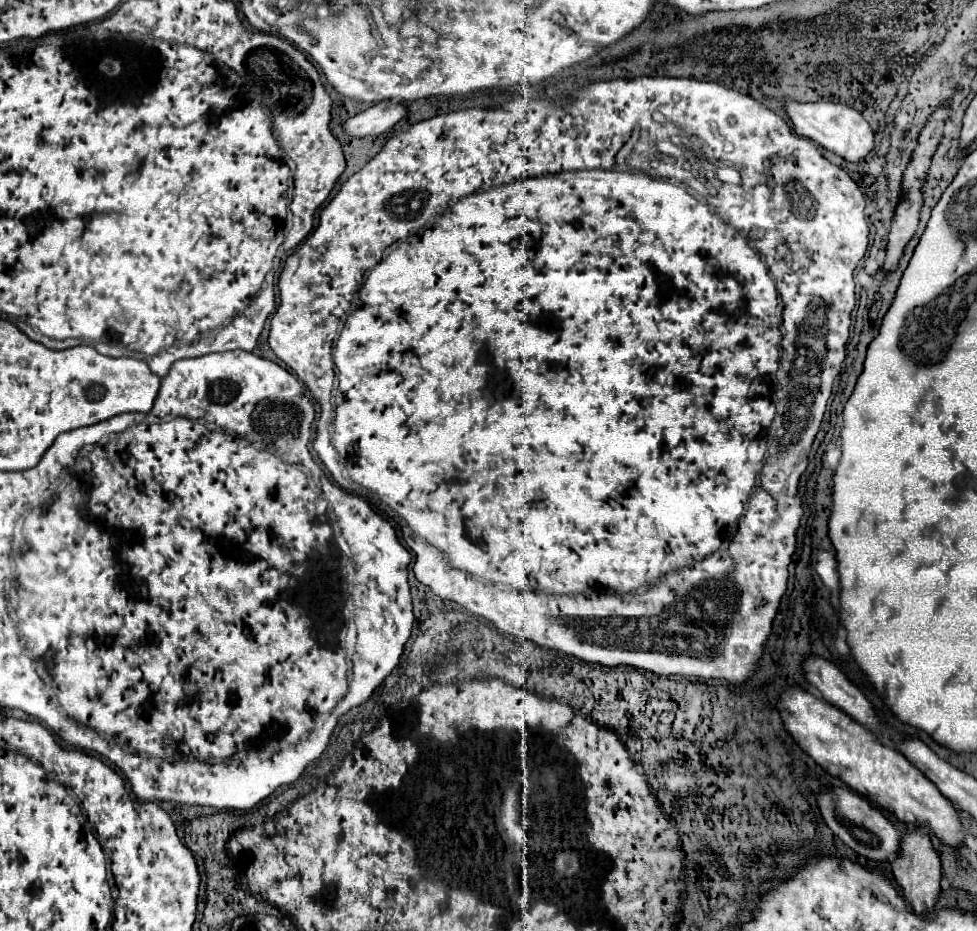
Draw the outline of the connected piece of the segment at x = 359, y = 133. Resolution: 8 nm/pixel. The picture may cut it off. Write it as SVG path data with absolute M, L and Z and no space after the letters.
M379 102L365 112L349 118L345 122L345 130L351 136L363 138L363 136L375 136L391 130L399 120L407 116L407 108L399 102Z

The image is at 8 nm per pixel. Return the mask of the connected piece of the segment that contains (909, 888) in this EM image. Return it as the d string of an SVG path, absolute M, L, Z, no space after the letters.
M913 828L909 834L903 836L903 850L899 854L899 858L891 864L893 870L893 878L895 882L901 886L903 898L911 904L915 914L927 914L935 908L937 900L939 900L939 880L941 880L941 864L939 864L939 856L931 844L931 838L927 832Z

